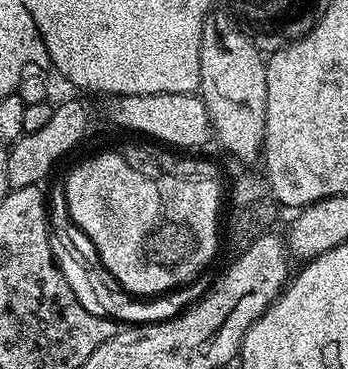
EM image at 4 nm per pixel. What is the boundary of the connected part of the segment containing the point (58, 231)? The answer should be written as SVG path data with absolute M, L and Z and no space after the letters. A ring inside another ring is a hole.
M58 181L51 191L48 191L48 223L52 228L52 235L55 240L58 239L64 246L78 254L78 259L82 262L82 267L86 270L88 278L94 282L94 299L99 303L101 310L107 316L121 321L126 325L145 325L147 323L163 323L166 319L174 319L181 315L183 311L192 303L198 302L212 286L212 279L209 274L203 273L197 279L173 290L167 291L157 297L147 298L145 301L139 301L135 296L121 290L117 283L113 282L103 267L100 257L96 253L96 245L88 241L88 237L72 221L68 213L68 201L66 200L66 184Z

